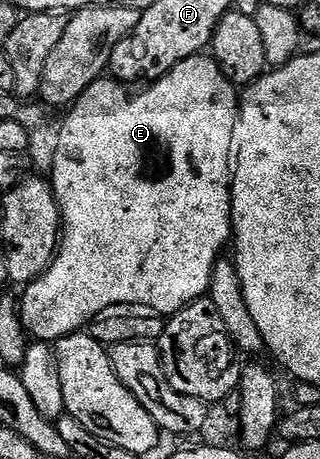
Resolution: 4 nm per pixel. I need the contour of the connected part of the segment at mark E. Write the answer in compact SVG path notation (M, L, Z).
M196 56L183 60L174 68L170 74L165 77L158 78L158 80L145 90L142 94L134 96L130 102L121 102L122 87L118 85L112 77L102 76L96 82L82 92L77 101L72 106L68 107L65 118L65 123L61 126L61 131L57 134L57 147L53 150L53 178L51 177L51 185L53 187L53 195L57 197L57 207L61 210L61 240L57 247L57 254L53 258L52 264L49 265L48 270L45 271L41 277L35 281L28 283L24 287L25 295L22 296L21 302L19 298L19 313L21 315L21 322L25 326L25 333L30 339L46 344L56 344L60 338L66 338L69 334L76 334L84 331L86 327L92 323L93 319L99 314L106 313L114 308L144 308L146 311L152 312L158 316L172 316L178 314L185 306L189 306L192 302L197 302L209 293L209 285L211 284L211 276L213 269L217 263L217 259L222 257L225 245L230 245L231 239L234 237L233 232L233 192L231 189L231 159L235 154L235 147L233 144L233 133L235 132L235 124L237 123L237 112L239 109L239 90L234 83L229 81L227 75L221 71L221 65L209 56Z

